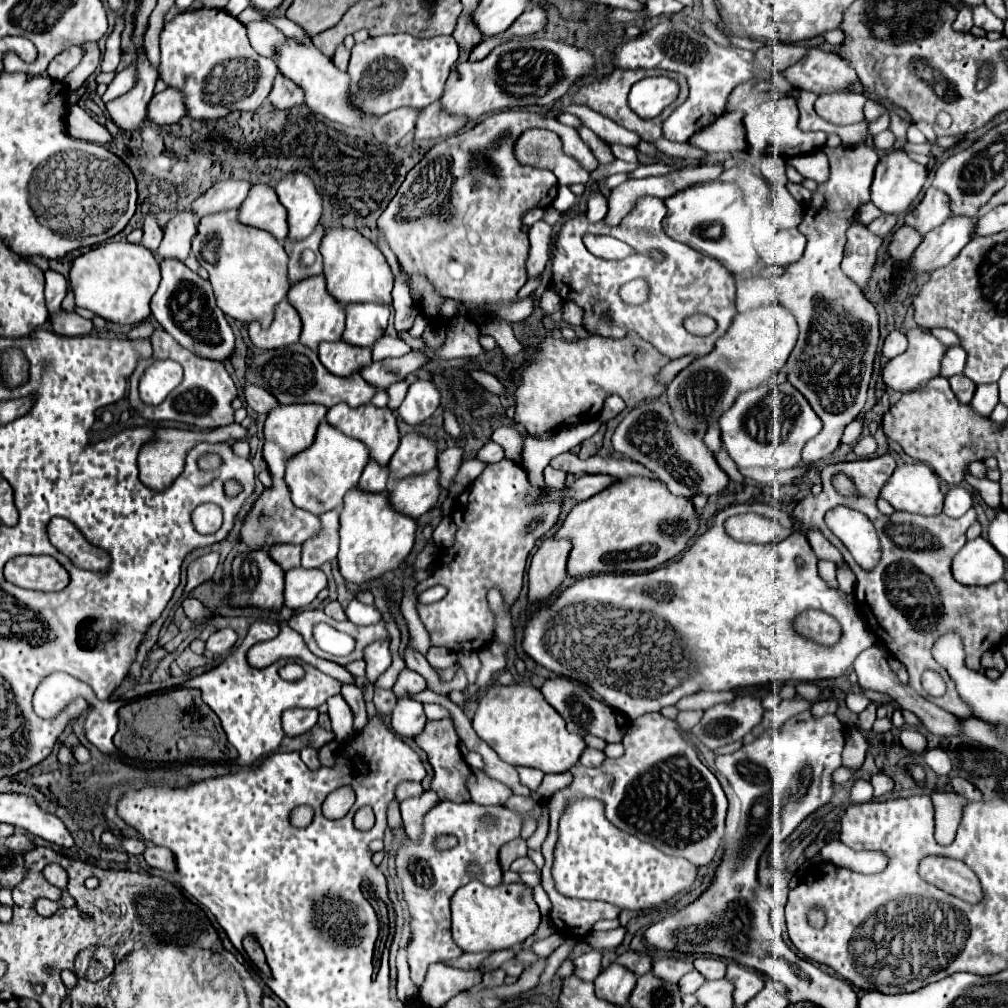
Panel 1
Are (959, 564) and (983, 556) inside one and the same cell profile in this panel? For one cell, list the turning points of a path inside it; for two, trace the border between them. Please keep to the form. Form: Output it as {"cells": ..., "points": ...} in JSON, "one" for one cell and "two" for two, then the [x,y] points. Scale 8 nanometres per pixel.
{"cells":"one","points":[[977,559]]}

